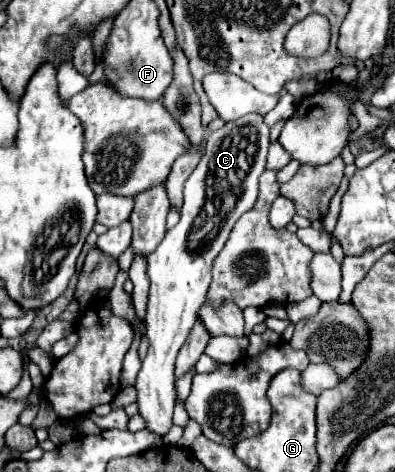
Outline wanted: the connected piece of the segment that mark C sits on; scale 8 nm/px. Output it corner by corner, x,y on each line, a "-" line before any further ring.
248,114
208,136
204,156
184,186
180,222
166,232
162,244
148,256
150,292
144,322
150,348
142,362
136,390
138,412
144,416
148,428
160,436
166,436
172,426
176,354
186,342
200,306
206,302
214,258
224,248
236,220
256,202
258,176
266,166
268,134
270,130
262,122
262,116

